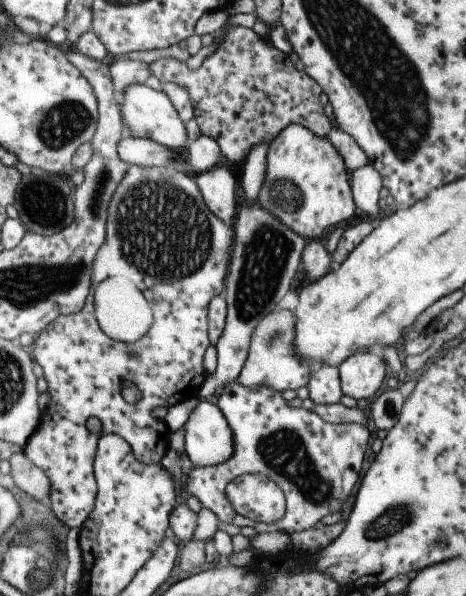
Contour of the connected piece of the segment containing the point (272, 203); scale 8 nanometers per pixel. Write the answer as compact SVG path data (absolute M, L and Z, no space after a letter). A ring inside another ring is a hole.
M298 124L286 125L268 145L266 171L256 205L306 240L320 239L328 227L354 215L349 174L326 136L316 137L310 129Z

